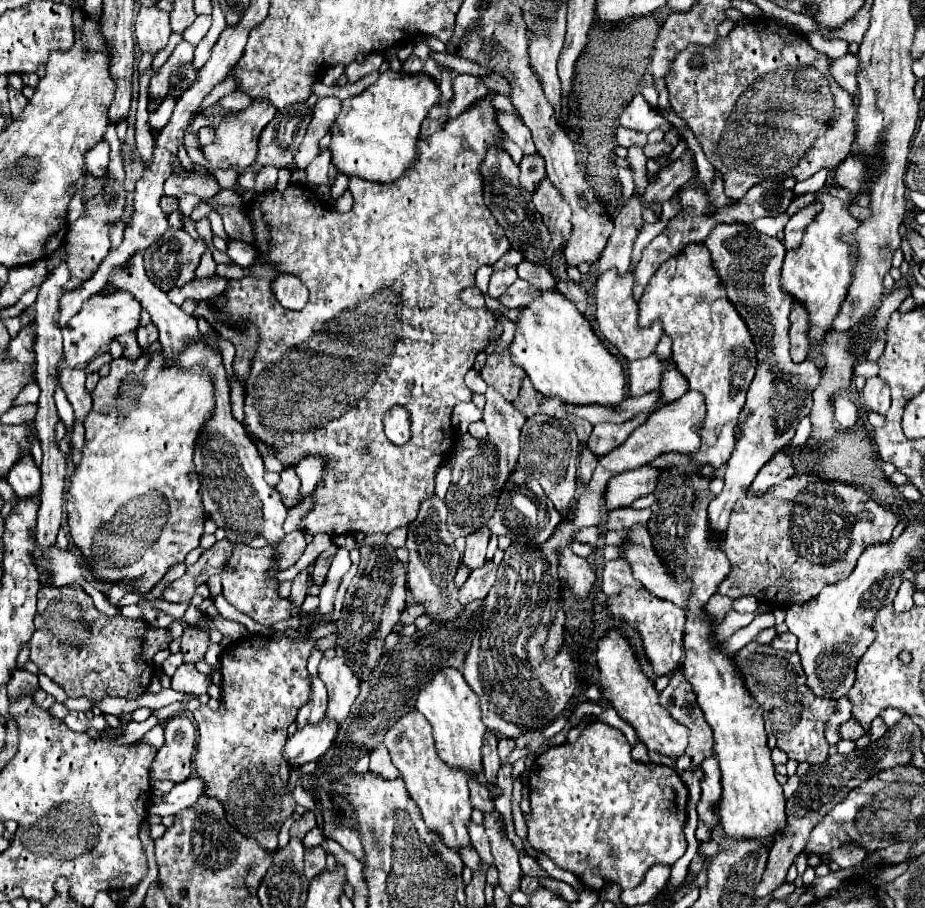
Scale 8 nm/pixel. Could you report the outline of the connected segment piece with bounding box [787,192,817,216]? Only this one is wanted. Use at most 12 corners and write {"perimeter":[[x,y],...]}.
{"perimeter":[[799,194],[793,198],[787,214],[793,216],[799,208],[807,206],[817,194]]}

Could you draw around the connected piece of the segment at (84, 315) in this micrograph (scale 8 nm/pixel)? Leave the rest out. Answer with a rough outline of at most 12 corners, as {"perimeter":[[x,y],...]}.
{"perimeter":[[127,292],[91,296],[63,326],[63,362],[93,360],[137,330],[141,304]]}

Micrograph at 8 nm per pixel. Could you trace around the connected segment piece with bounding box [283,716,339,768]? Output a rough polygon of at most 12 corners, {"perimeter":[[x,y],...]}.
{"perimeter":[[327,716],[287,740],[283,756],[295,768],[315,762],[337,738]]}

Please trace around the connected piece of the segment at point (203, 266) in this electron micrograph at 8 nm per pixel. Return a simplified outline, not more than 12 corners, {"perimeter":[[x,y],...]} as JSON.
{"perimeter":[[207,250],[195,271],[195,279],[216,274],[217,263]]}

